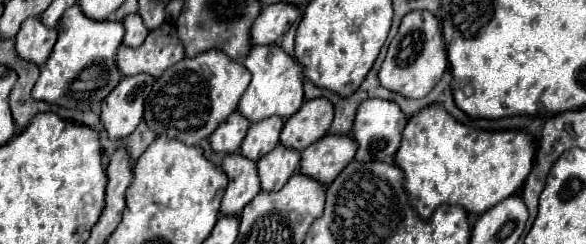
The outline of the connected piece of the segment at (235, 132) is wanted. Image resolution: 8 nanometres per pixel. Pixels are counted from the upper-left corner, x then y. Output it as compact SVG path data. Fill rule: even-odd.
M233 111L233 115L229 115L229 119L225 119L209 137L213 151L221 151L221 153L239 151L249 125L251 121L247 121L239 111Z

